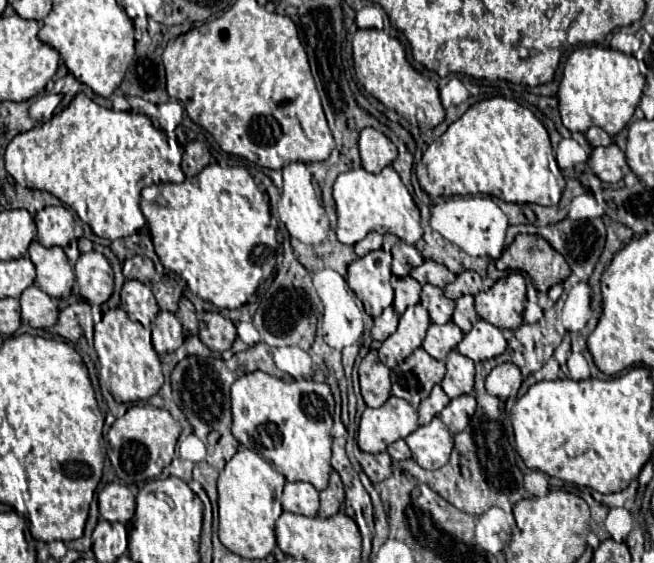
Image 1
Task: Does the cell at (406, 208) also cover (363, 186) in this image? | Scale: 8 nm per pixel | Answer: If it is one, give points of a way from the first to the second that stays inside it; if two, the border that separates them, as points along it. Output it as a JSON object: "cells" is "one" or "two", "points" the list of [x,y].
{"cells":"one","points":[[385,208]]}

